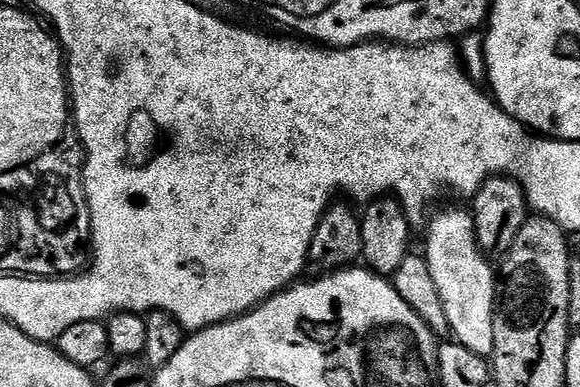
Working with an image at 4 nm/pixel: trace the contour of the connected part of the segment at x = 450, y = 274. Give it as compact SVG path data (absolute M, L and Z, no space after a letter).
M468 207L449 208L431 220L428 221L429 233L425 236L423 255L431 266L431 278L435 278L439 298L443 298L452 339L475 354L492 357L495 346L493 314L497 310L499 276L477 241L473 213Z

